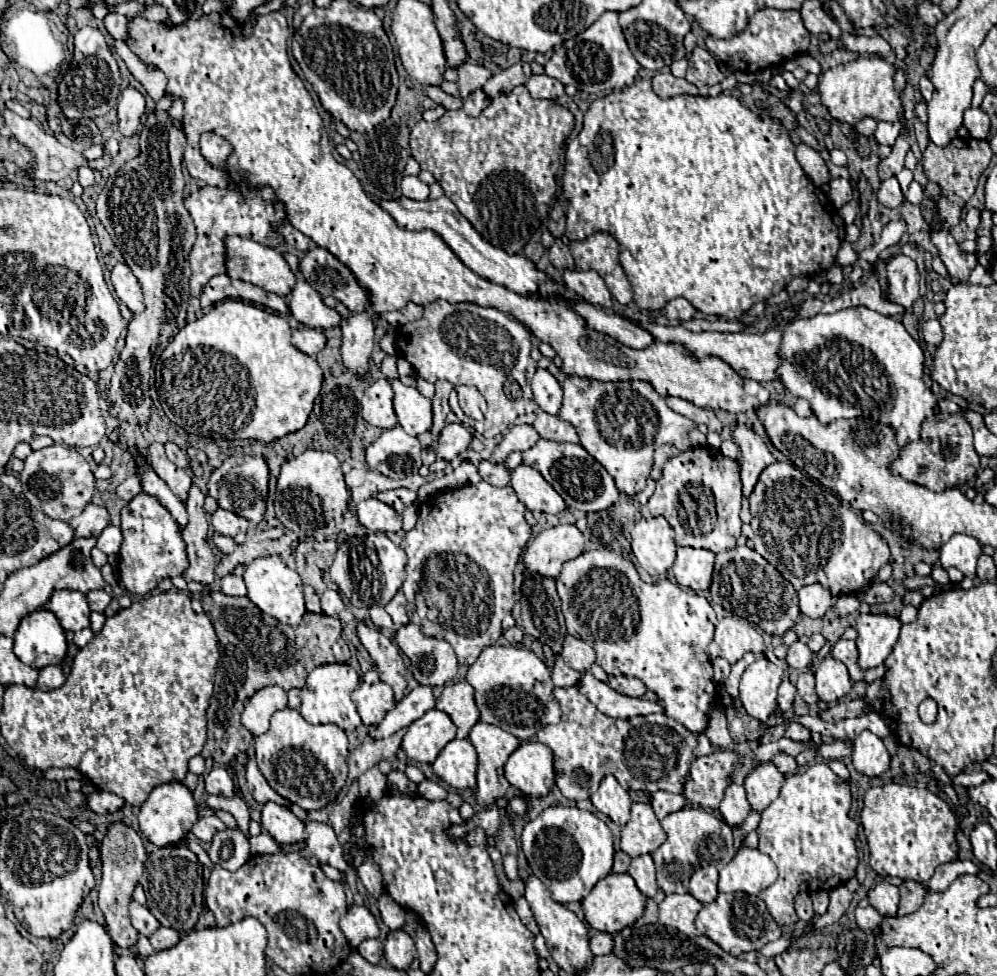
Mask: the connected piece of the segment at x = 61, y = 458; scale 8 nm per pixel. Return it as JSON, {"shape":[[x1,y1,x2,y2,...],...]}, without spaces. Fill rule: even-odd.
{"shape":[[52,445,40,451,32,451,24,461,24,471,20,473,22,489,28,503,42,511,50,519,70,521,72,517,80,515,96,493,96,477,88,465,88,461,70,447]]}

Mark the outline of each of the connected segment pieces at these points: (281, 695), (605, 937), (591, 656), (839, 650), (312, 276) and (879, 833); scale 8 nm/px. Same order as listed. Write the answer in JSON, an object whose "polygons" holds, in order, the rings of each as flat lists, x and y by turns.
{"polygons":[[[278,685,262,687,246,703,246,709,242,713,242,725,254,737,258,737,258,735,268,731,270,717,274,715,274,711,284,709,286,705,288,705,288,697,286,697,286,691,282,687,278,687]],[[594,933,590,937,590,951,592,955,608,955,612,949,612,935,610,933]],[[566,635,564,639,564,647,562,647,562,659,576,671,588,671,592,667,592,663,596,661,596,653,594,649,582,641,582,639,576,639,572,635]],[[840,639,834,647,832,647,832,657,842,661,846,667,848,667,848,673,852,677,852,681,868,681,872,683,874,679,883,678,886,672,885,666,882,664,874,669,868,669,862,671,858,667,858,649,856,649,856,643,854,641,846,641,846,639]],[[318,245,310,247,302,257,300,273,322,297,336,297,352,313,364,311,368,307,368,293,356,283,352,271]],[[898,783,870,787,864,793,860,823,870,849,870,867,882,877,900,877,902,881,914,879,924,883,934,875,938,865,958,857,958,823,954,813,944,799,928,789]]]}

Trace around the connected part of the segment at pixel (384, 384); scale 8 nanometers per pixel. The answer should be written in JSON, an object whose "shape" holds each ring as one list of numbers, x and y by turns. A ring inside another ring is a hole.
{"shape":[[388,379,372,381,362,397,362,417,366,423,376,425,380,429,390,429,396,425,396,413,392,405,392,385]]}

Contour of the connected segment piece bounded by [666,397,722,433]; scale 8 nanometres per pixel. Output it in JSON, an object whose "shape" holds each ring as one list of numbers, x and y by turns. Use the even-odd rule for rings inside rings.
{"shape":[[666,397,666,403,672,411,692,419,696,425,706,425,708,431,718,431,718,433,722,431,722,423,718,421,718,417,714,415,712,409,700,409,700,407,692,405,680,397]]}

